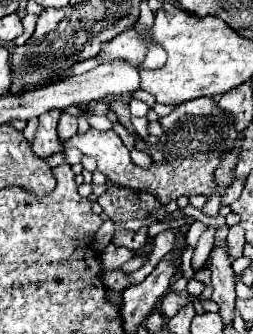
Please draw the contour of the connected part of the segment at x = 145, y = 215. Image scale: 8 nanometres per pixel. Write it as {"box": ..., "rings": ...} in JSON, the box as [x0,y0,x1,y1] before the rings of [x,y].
{"box":[98,185,166,249],"rings":[[[116,185],[110,187],[110,189],[98,199],[98,203],[100,203],[100,207],[104,209],[106,217],[114,223],[112,243],[114,243],[114,245],[128,247],[128,249],[140,249],[140,247],[144,247],[144,243],[146,243],[146,235],[148,235],[148,225],[166,219],[164,205],[162,205],[160,201],[156,201],[154,195],[128,191],[128,189],[116,187]]]}

